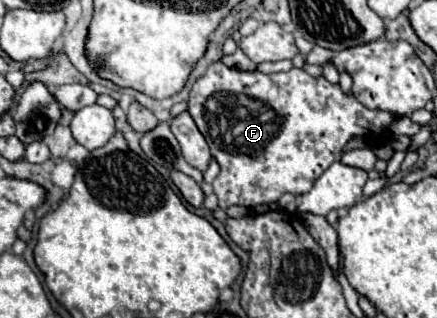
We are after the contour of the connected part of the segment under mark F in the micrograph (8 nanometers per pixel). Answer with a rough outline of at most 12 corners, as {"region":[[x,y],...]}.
{"region":[[213,63],[189,113],[221,209],[307,193],[395,113],[295,67]]}

